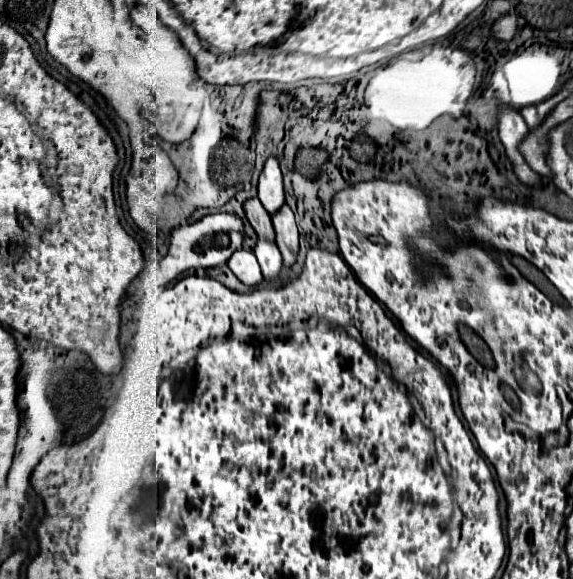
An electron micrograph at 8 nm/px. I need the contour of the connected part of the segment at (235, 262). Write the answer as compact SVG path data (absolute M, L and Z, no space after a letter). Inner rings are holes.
M236 250L228 260L230 270L236 274L236 278L246 286L256 286L262 282L262 272L258 266L258 260L248 250Z

